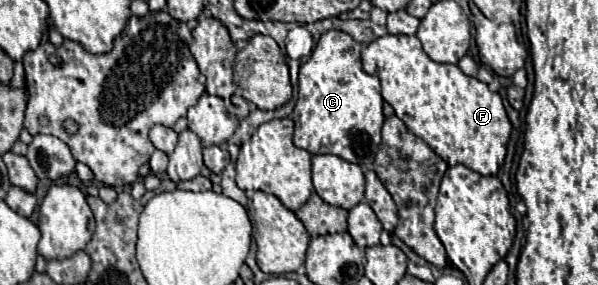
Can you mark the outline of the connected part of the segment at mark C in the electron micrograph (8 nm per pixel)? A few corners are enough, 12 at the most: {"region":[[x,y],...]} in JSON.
{"region":[[346,32],[300,66],[294,144],[372,168],[380,80]]}

